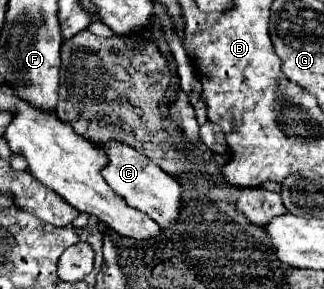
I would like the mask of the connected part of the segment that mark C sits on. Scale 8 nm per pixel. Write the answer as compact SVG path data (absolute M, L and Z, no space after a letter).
M109 140L105 144L97 144L101 152L107 156L107 166L103 166L103 178L105 182L121 196L125 202L145 214L149 214L159 226L167 228L179 218L179 200L181 200L181 186L179 182L163 172L157 164L153 164L147 156L139 154L135 148Z

